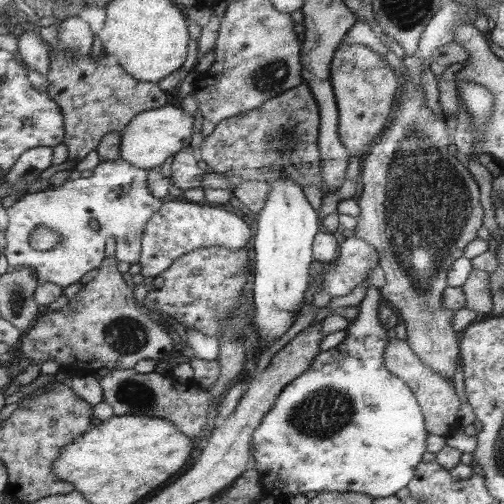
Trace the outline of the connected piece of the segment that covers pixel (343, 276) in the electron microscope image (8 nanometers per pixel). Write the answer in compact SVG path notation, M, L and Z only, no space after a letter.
M357 236L342 239L340 243L339 256L330 266L327 266L322 273L320 287L325 288L327 294L331 296L347 296L351 294L357 286L368 284L369 273L379 265L379 250L366 240Z

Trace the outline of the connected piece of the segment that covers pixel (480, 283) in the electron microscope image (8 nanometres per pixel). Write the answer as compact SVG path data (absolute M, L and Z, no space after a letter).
M474 267L471 276L462 286L467 297L467 308L477 311L479 316L487 318L492 316L494 302L491 291L491 273Z

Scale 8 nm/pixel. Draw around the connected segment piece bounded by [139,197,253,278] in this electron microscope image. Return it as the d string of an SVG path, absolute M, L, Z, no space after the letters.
M180 197L177 200L164 202L145 227L139 262L140 274L143 277L155 278L165 270L169 270L177 258L184 257L193 250L213 246L225 246L227 250L243 250L245 244L249 244L251 240L253 240L253 228L249 222L245 222L243 216L237 216L234 212L223 210L213 204L194 203Z

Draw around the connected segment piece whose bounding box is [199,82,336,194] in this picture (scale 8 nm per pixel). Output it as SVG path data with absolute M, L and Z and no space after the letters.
M307 83L284 92L255 109L219 122L199 147L199 158L213 168L213 175L223 174L231 188L243 181L257 179L269 184L281 176L290 176L301 187L314 184L323 193L334 193L321 175L320 106Z

